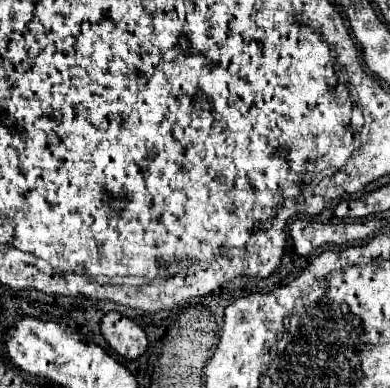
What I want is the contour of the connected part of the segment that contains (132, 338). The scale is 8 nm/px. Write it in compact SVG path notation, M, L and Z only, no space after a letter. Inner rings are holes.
M108 312L102 318L102 336L114 352L130 360L140 358L148 350L146 332L118 312Z

